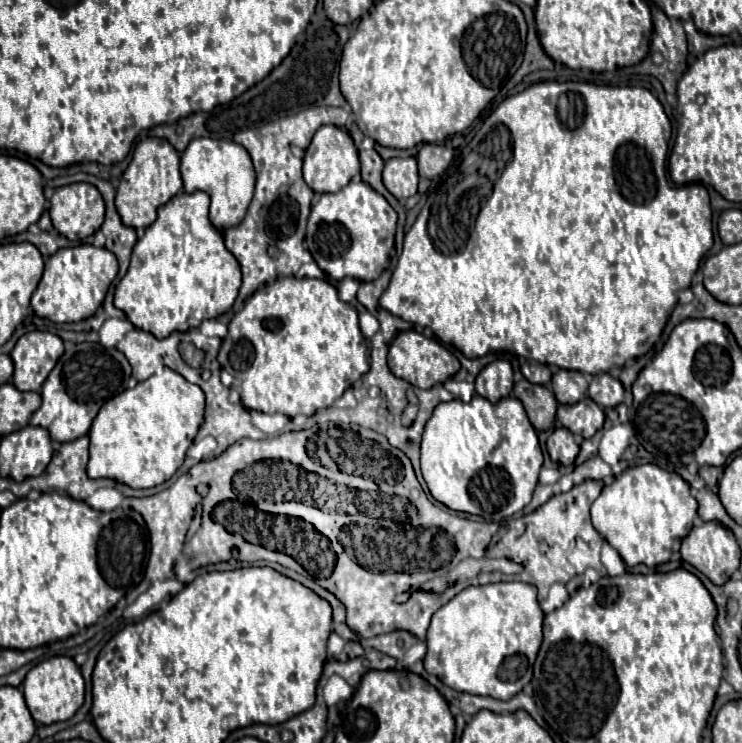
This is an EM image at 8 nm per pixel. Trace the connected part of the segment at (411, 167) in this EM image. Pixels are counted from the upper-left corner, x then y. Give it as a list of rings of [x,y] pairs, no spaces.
[[[395,157],[385,163],[383,183],[397,199],[407,199],[407,197],[415,195],[417,181],[419,181],[419,175],[417,175],[415,157],[407,157],[407,159]]]

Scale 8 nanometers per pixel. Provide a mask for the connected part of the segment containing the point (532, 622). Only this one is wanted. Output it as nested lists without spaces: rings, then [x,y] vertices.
[[[489,583],[471,585],[435,611],[427,631],[427,673],[439,677],[447,687],[471,695],[511,699],[533,677],[533,663],[543,641],[543,609],[537,601],[537,587],[529,583]]]

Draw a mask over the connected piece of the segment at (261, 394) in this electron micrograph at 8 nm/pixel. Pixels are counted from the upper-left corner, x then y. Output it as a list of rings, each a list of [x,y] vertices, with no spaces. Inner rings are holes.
[[[291,275],[258,289],[231,319],[219,363],[239,383],[247,411],[313,415],[369,371],[369,345],[359,329],[357,311],[339,299],[333,285]]]

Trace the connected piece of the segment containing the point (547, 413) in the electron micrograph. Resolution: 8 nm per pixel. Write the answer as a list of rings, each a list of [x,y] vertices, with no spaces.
[[[521,379],[513,387],[513,395],[525,405],[525,411],[527,411],[535,429],[545,431],[553,425],[557,399],[547,387],[533,385],[527,379]]]

